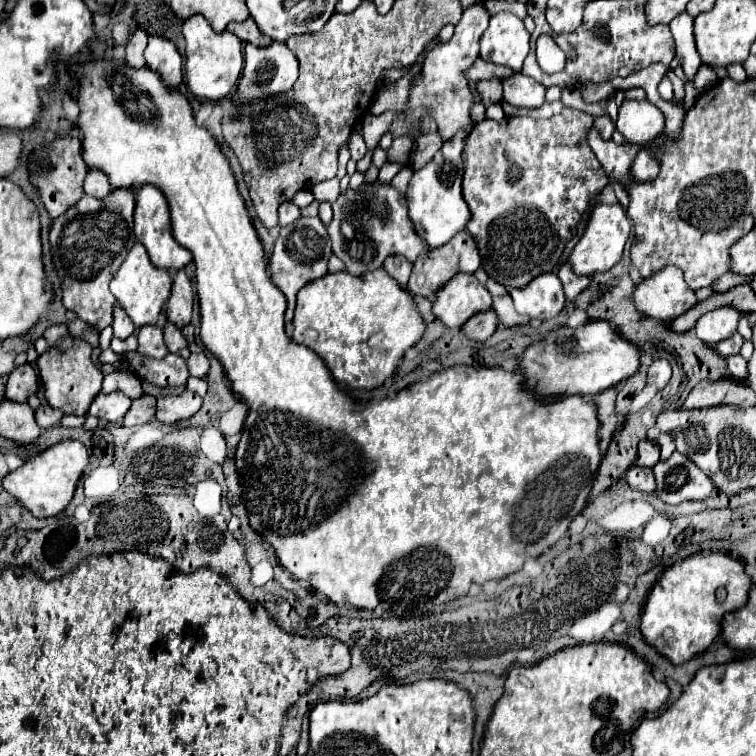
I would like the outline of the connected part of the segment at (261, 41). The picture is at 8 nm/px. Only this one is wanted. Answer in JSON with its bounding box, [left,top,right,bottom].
[228,17,272,47]

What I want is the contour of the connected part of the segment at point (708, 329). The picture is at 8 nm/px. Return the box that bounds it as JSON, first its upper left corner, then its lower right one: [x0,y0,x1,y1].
[694,307,740,347]

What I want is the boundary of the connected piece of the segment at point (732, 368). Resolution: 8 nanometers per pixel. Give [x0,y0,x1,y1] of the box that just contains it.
[726,355,746,381]

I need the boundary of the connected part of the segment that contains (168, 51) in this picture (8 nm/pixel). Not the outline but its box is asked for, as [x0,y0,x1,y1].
[144,35,182,87]

